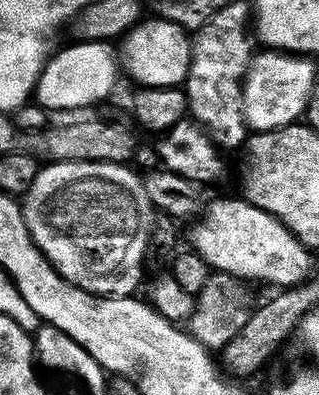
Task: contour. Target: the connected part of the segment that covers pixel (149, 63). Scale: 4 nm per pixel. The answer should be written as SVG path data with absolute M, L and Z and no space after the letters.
M157 16L139 21L138 25L121 39L120 62L130 73L130 78L142 88L178 88L186 81L186 73L190 67L190 48L192 38L189 33L175 22Z

